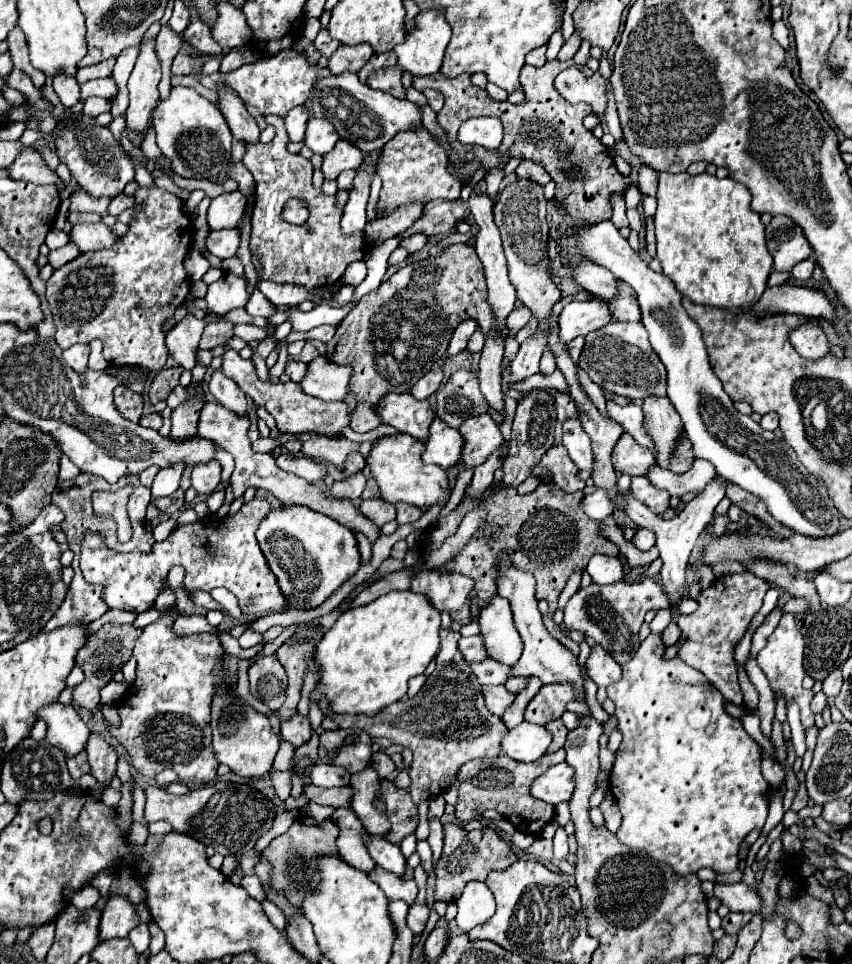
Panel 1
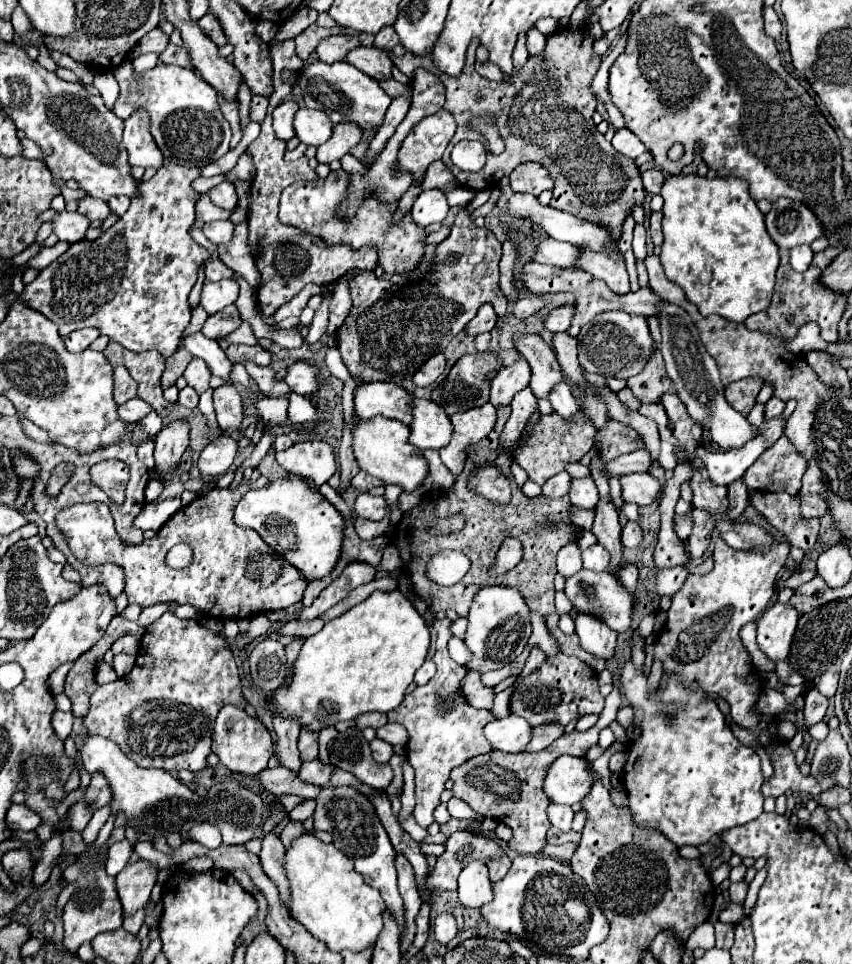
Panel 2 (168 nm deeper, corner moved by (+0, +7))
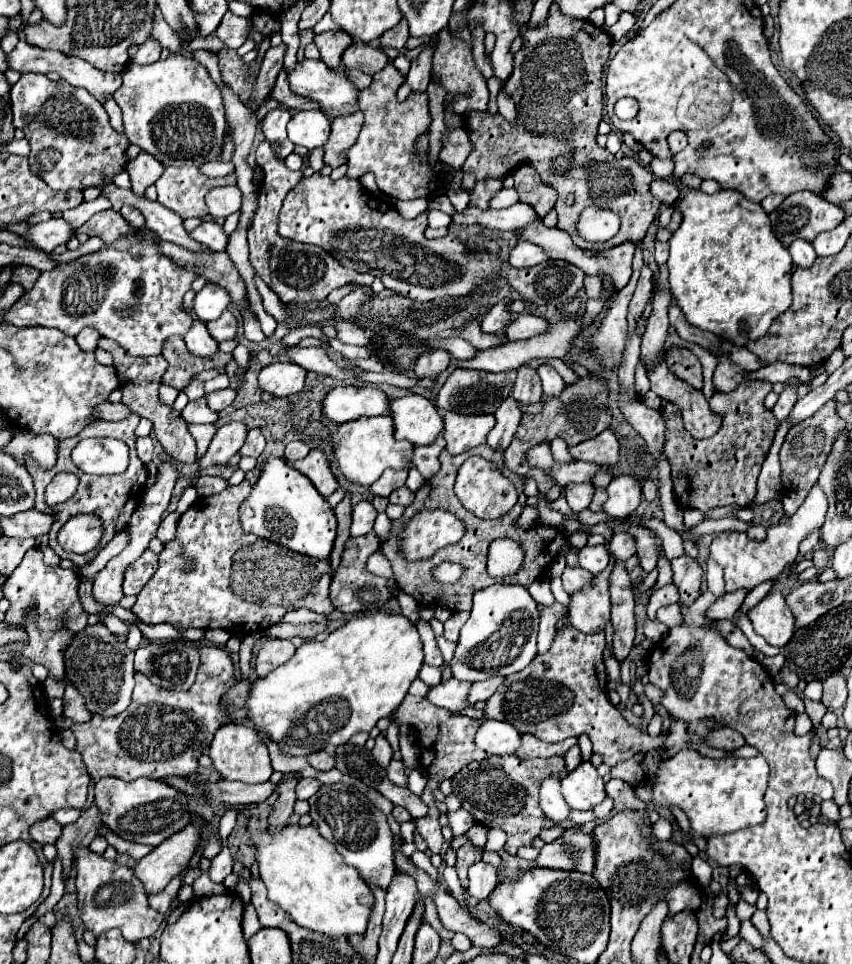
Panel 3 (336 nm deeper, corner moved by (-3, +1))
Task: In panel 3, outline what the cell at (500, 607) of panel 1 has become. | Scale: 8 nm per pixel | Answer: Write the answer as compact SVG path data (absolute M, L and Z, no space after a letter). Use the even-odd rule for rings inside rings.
M494 583L474 595L470 619L464 623L454 659L450 661L452 675L460 681L484 681L494 675L508 677L522 671L536 657L538 611L536 601L520 585Z

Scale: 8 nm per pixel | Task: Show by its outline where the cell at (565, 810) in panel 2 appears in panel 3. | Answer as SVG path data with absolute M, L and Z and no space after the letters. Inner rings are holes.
M548 777L544 783L542 783L542 789L540 789L540 807L544 811L544 815L548 819L552 819L554 823L558 825L564 825L570 821L570 807L568 803L564 801L564 797L560 795L560 781L554 779L554 777Z

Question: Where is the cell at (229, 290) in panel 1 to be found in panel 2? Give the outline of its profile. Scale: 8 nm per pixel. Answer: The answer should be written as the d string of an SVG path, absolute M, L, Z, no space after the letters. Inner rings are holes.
M223 279L217 283L205 283L203 291L201 291L201 307L213 315L217 311L221 311L223 307L235 303L239 295L239 285L233 279Z

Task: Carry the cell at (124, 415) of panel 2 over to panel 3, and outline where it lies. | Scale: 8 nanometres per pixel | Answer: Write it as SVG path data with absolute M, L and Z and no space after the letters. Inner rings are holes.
M102 403L98 409L96 409L96 415L104 421L122 421L124 417L128 417L128 413L132 413L124 403Z

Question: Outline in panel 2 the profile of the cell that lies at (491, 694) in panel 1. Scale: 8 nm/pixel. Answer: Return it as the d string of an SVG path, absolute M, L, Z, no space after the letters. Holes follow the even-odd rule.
M469 671L461 685L459 685L459 691L463 693L463 697L467 699L467 703L475 709L489 709L491 703L493 703L493 689L485 687L481 683L481 675L477 675L477 671Z

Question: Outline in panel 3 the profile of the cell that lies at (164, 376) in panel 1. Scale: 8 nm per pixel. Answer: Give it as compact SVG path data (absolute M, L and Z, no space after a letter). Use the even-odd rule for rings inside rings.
M170 337L162 349L162 355L170 363L168 371L162 377L162 383L168 387L174 387L178 391L186 389L190 379L194 375L198 375L200 371L224 369L232 361L232 355L226 355L226 353L218 353L216 357L210 357L210 359L196 357L196 355L188 353L182 337Z

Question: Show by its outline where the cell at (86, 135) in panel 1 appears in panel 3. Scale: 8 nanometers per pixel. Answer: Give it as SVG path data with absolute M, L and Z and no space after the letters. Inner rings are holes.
M24 73L10 89L10 105L14 115L14 127L22 129L26 133L26 139L30 141L30 169L38 177L42 177L52 189L84 191L86 187L100 187L100 195L112 201L114 211L120 211L122 205L132 205L140 209L146 219L146 227L158 233L162 241L176 243L194 253L212 253L208 247L188 237L188 231L182 225L182 217L176 217L176 213L172 213L158 201L150 201L148 197L136 197L136 193L124 191L114 185L112 179L126 169L126 149L130 141L126 139L126 135L112 129L102 103L86 89L74 87L64 79L50 81L42 73Z

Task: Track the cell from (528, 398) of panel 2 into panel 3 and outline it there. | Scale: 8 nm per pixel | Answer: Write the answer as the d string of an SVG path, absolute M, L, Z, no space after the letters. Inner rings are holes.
M530 367L518 369L518 379L516 379L512 395L516 397L516 401L520 401L524 405L542 401L544 393L542 393L542 385L540 385L540 377L538 377L536 369L530 369Z

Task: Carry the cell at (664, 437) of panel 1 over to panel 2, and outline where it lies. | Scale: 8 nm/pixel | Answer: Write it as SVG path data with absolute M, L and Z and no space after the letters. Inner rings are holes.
M655 347L643 371L627 379L627 387L641 403L657 403L661 399L661 391L673 391L673 383L665 373L665 363L659 347Z

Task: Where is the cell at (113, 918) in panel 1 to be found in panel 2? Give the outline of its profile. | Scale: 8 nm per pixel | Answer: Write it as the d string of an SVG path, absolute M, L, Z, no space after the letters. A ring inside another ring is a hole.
M139 859L125 865L125 869L117 875L117 891L125 917L133 915L149 901L151 889L157 883L157 873L159 867L155 863Z

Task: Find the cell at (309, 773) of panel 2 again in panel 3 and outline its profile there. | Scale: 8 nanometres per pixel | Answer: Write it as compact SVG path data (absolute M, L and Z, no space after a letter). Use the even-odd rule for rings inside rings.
M300 779L298 787L296 787L296 795L298 795L298 799L310 799L320 787L322 787L322 783L318 779Z

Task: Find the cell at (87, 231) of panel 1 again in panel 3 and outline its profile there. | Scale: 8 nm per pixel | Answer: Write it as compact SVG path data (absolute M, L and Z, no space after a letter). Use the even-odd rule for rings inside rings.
M52 217L46 223L32 225L26 239L32 241L36 247L50 253L58 245L66 245L72 235L74 235L74 229L72 229L72 225L68 225L68 221L64 221L62 217Z

